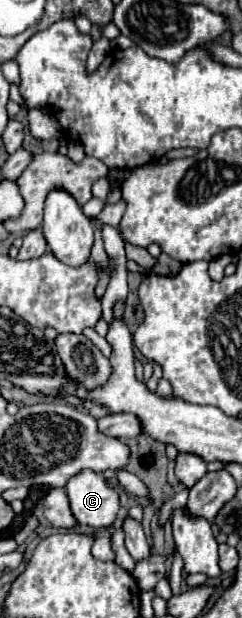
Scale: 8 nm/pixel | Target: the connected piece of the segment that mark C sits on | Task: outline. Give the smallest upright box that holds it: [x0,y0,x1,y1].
[66,470,120,526]

